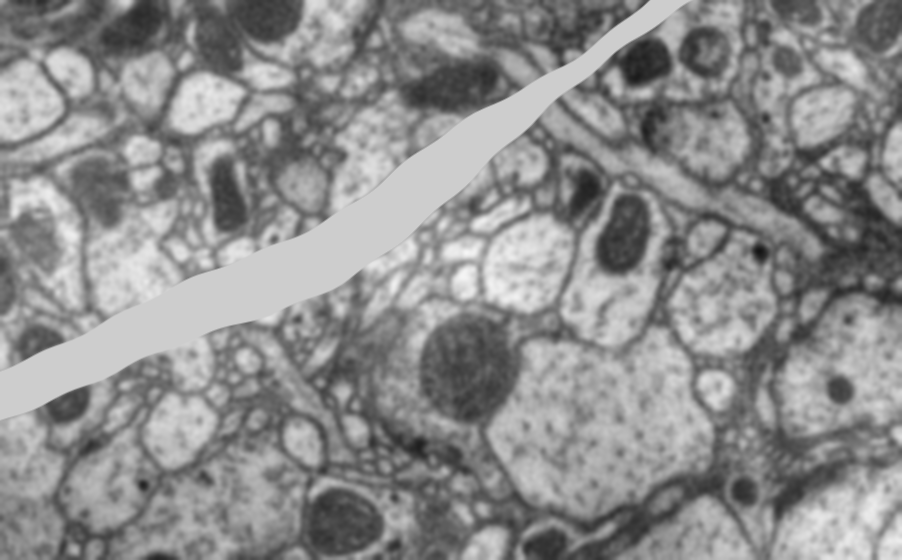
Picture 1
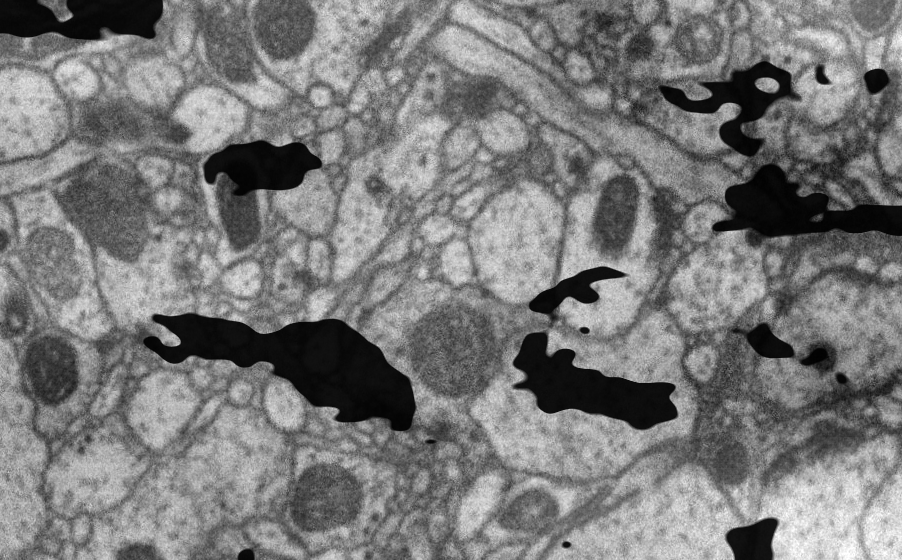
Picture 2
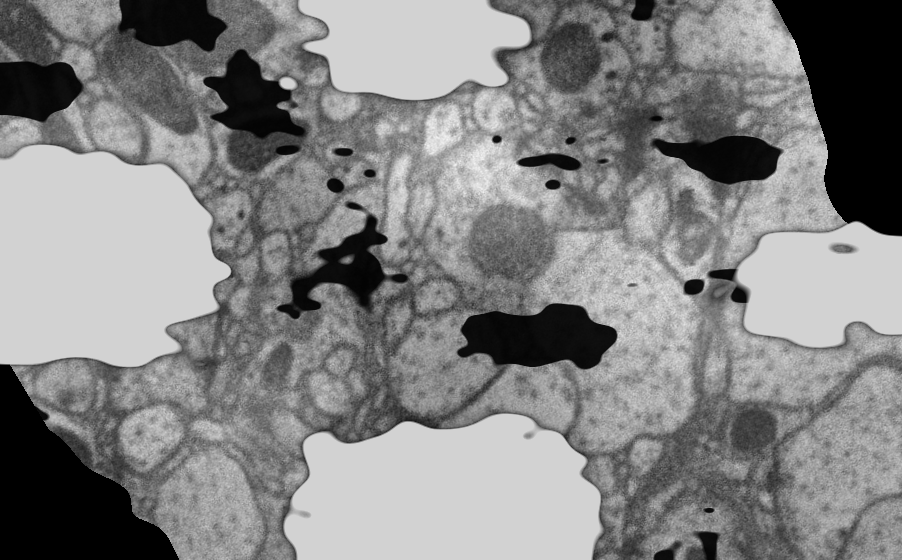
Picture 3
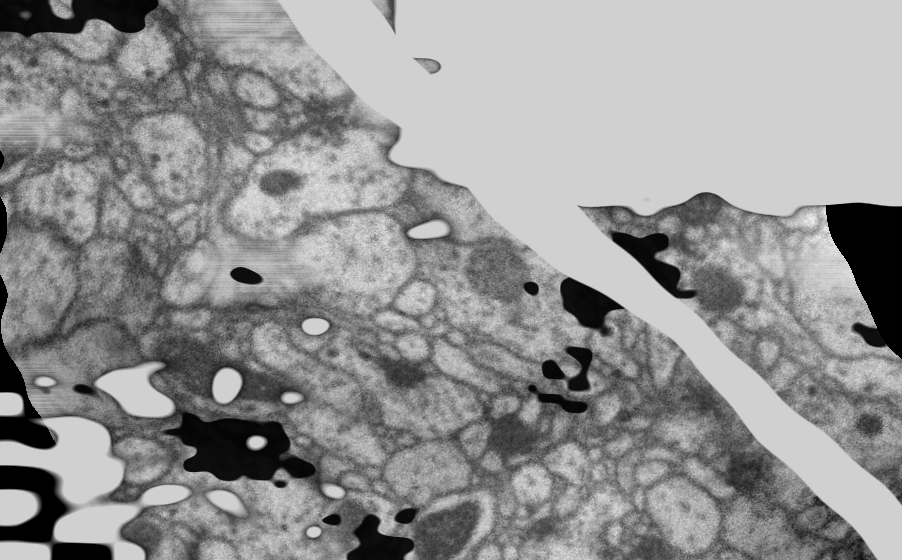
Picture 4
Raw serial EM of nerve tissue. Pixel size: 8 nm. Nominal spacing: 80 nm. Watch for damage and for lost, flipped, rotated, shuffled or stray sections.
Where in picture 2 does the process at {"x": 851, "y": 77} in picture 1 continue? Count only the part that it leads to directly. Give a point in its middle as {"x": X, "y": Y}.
{"x": 831, "y": 41}

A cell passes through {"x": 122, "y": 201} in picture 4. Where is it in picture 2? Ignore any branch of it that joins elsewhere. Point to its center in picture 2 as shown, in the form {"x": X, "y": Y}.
{"x": 647, "y": 7}

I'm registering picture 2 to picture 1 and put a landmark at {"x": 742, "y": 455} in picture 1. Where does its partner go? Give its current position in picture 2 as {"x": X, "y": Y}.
{"x": 727, "y": 429}

